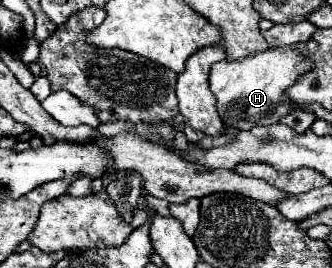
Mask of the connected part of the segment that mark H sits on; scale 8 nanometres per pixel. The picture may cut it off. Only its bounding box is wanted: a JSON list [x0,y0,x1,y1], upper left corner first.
[209,46,311,130]

